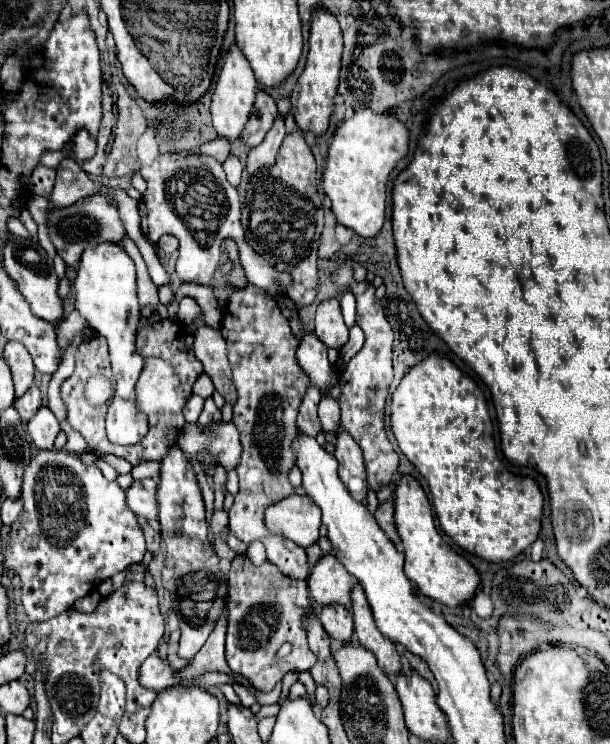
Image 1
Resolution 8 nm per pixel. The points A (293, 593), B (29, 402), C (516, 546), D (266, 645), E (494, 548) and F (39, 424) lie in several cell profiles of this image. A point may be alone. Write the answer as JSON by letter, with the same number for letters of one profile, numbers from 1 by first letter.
{"A":1,"B":2,"C":3,"D":1,"E":3,"F":4}

